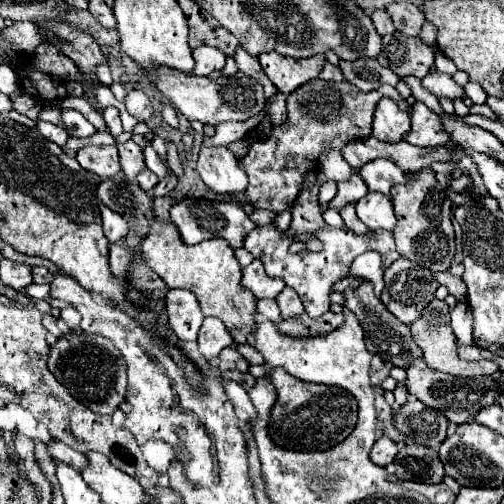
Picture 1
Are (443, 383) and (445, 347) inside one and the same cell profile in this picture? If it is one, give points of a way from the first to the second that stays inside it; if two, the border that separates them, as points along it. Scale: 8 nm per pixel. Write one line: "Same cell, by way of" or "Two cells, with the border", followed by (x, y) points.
Two cells, with the border (423, 359), (429, 368), (445, 372), (446, 374), (452, 374), (452, 376), (458, 376), (458, 378), (471, 378), (471, 376), (476, 375), (495, 375)

